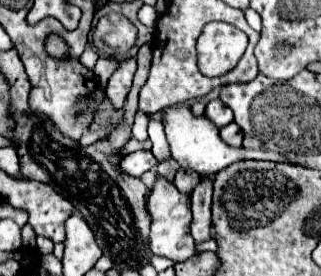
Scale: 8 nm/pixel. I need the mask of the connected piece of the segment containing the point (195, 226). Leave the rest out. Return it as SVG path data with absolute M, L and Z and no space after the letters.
M205 177L191 193L191 235L195 241L211 239L211 179Z

